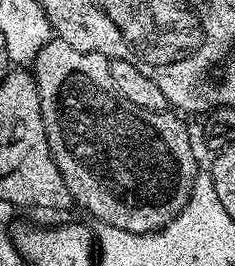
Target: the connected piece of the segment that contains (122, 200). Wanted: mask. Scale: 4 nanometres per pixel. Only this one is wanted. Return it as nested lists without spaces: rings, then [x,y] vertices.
[[[52,37],[51,41],[44,44],[36,52],[33,59],[33,77],[35,87],[39,93],[39,103],[41,104],[41,120],[45,124],[47,133],[47,143],[51,149],[53,160],[61,172],[63,182],[69,188],[72,199],[76,203],[80,202],[89,213],[95,217],[96,223],[105,223],[116,228],[121,228],[125,232],[133,233],[153,233],[155,230],[167,226],[178,216],[189,200],[190,192],[193,191],[193,184],[197,173],[195,166],[195,150],[191,147],[191,134],[187,131],[187,126],[182,122],[180,115],[167,110],[146,110],[137,108],[137,104],[129,104],[123,101],[123,97],[113,88],[113,76],[109,76],[111,59],[97,52],[81,52],[73,48],[73,44],[65,44],[59,38]]]

